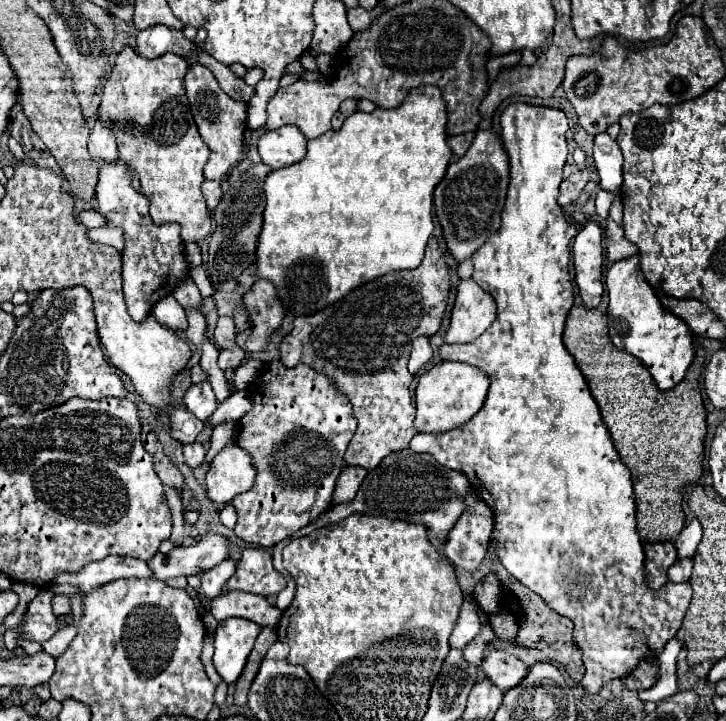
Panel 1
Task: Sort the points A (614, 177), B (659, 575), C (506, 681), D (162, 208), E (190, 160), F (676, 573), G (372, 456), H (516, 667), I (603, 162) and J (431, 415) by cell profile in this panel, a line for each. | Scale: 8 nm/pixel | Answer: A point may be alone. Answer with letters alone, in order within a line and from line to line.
A I
B
C H
D E
F
G
J

